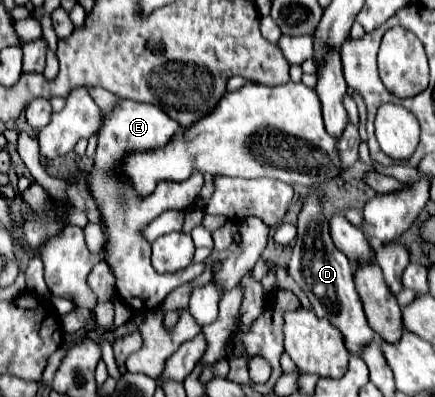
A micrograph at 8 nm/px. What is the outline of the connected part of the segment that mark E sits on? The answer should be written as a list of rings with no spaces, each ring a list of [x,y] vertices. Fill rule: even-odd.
[[[119,100],[111,112],[103,114],[103,126],[99,128],[97,134],[97,156],[95,156],[95,166],[89,174],[89,186],[91,186],[91,194],[97,200],[99,208],[101,208],[101,216],[103,216],[103,224],[109,236],[107,242],[107,252],[105,252],[105,260],[109,262],[109,266],[115,272],[117,278],[117,292],[121,294],[121,298],[135,310],[135,312],[149,312],[155,310],[165,296],[181,286],[183,282],[193,280],[195,276],[199,276],[203,272],[203,264],[193,264],[187,270],[175,272],[175,274],[159,274],[155,272],[155,268],[151,266],[151,244],[141,236],[141,228],[147,226],[153,218],[157,218],[161,212],[165,210],[185,210],[189,208],[195,198],[199,196],[199,190],[203,186],[203,176],[195,174],[189,180],[177,184],[177,182],[161,182],[159,188],[155,188],[155,192],[149,198],[139,200],[135,194],[131,194],[131,190],[125,190],[119,180],[117,180],[117,172],[115,166],[119,164],[119,154],[121,158],[127,156],[131,150],[151,150],[151,148],[159,148],[163,144],[169,142],[169,138],[173,134],[177,134],[181,130],[181,126],[171,120],[163,110],[159,110],[153,104],[143,104],[143,102],[133,102],[133,100]]]

